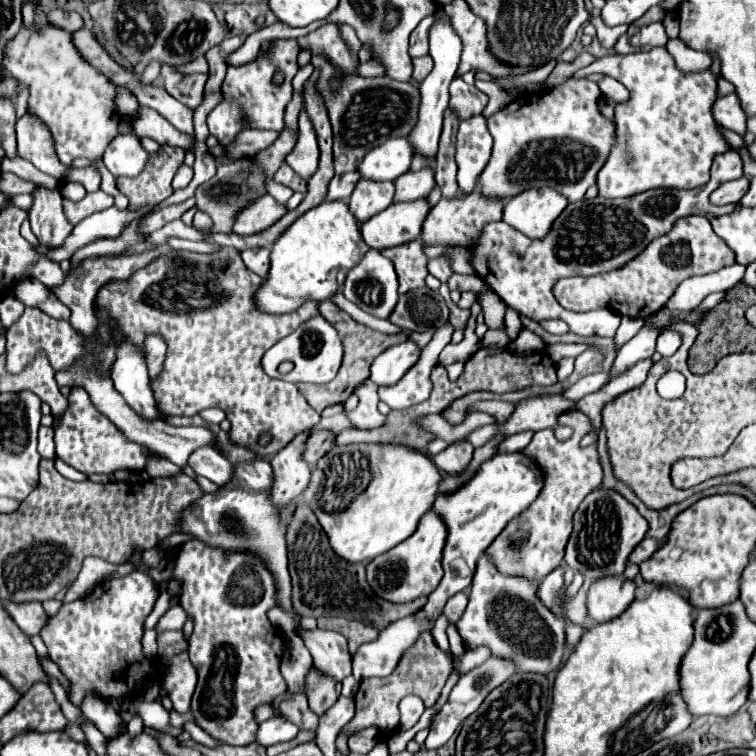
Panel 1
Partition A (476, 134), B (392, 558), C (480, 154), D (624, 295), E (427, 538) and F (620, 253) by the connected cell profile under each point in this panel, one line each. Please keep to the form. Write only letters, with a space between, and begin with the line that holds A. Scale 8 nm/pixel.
A C
B E
D
F

